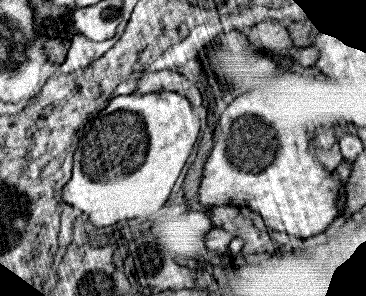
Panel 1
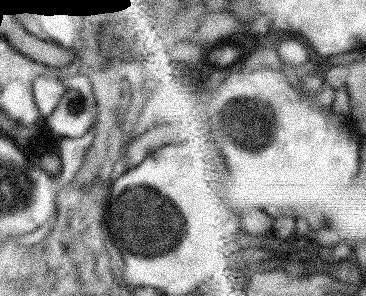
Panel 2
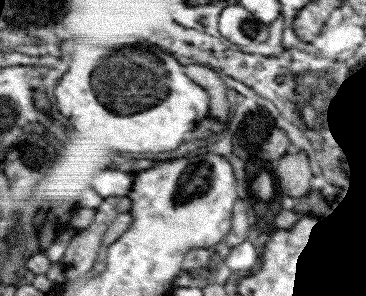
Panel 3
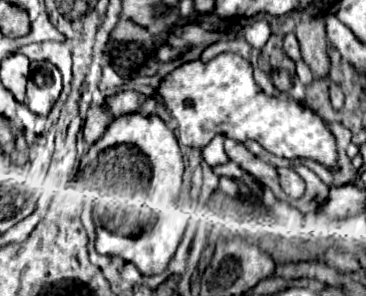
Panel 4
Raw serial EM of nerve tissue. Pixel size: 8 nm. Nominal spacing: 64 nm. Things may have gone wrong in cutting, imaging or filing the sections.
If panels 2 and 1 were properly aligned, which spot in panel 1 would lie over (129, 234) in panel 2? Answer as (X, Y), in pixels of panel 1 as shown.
(92, 154)

